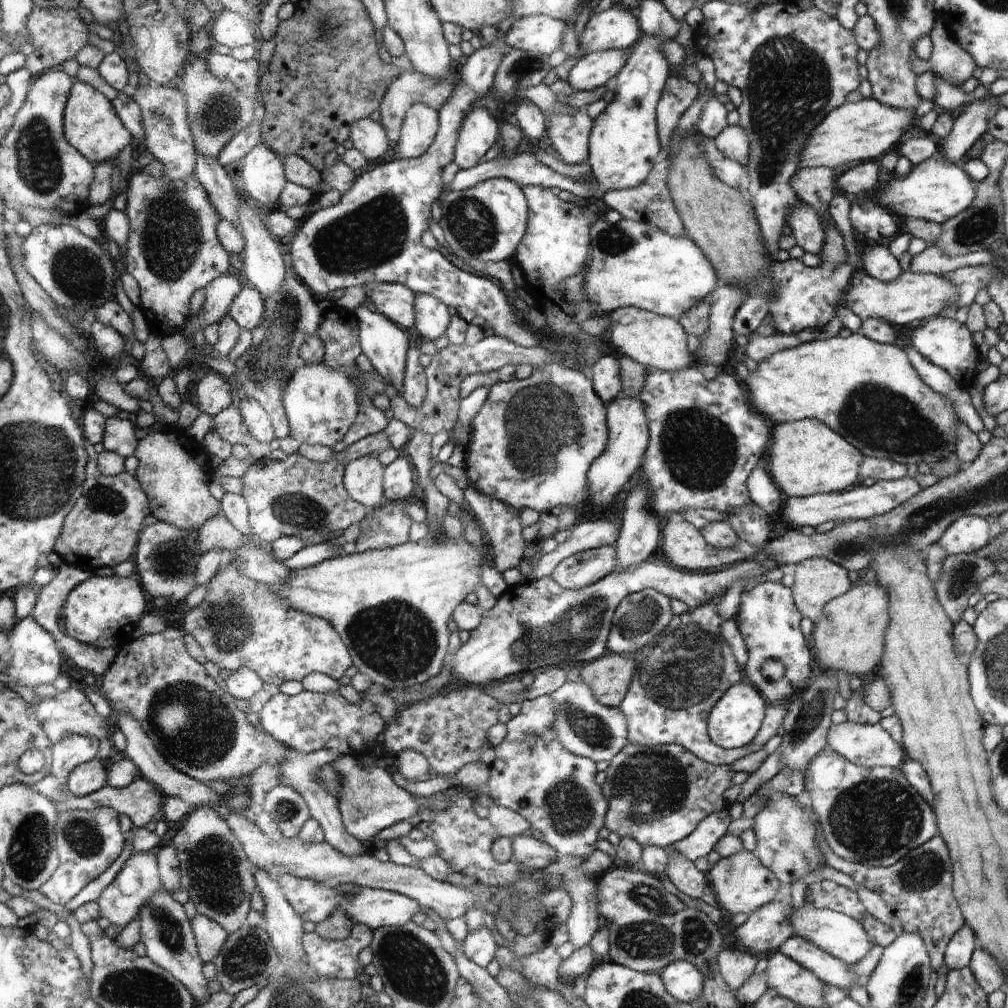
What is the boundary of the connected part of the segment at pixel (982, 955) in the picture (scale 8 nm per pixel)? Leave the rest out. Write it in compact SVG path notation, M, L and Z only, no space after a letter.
M983 948L974 949L969 967L977 983L988 995L1000 989L1001 984L1006 982L1005 973L1000 963Z

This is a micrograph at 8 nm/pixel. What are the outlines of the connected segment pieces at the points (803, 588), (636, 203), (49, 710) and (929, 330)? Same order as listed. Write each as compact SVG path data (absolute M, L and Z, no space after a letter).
M820 557L798 563L793 577L791 591L795 605L812 622L816 622L832 599L850 591L852 586L843 565Z
M666 157L658 159L655 163L654 170L650 172L642 184L637 187L615 191L607 190L602 199L608 205L608 208L617 210L624 219L648 221L658 228L663 229L670 236L686 236L683 221L681 220L678 208L676 208L675 201L671 196L671 191L668 186L670 172L671 160Z
M68 687L40 704L40 718L48 736L61 742L68 735L95 736L98 740L108 738L110 724L94 712L84 692Z
M952 316L929 317L920 322L921 324L916 329L912 329L913 348L934 366L946 370L954 378L956 384L967 390L970 389L975 383L978 374L976 366L978 366L981 357L968 327L956 321Z

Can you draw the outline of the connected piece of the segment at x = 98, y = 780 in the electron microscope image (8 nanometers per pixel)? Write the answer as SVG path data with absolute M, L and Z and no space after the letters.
M96 757L74 768L66 779L67 785L76 796L89 795L107 783L107 771L102 761Z

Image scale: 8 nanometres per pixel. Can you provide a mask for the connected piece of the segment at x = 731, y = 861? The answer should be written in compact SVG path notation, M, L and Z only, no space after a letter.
M744 848L732 856L721 858L707 875L709 885L716 896L717 906L720 905L728 910L730 915L755 911L771 903L778 892L778 880L775 873L764 865L754 852L748 852Z

